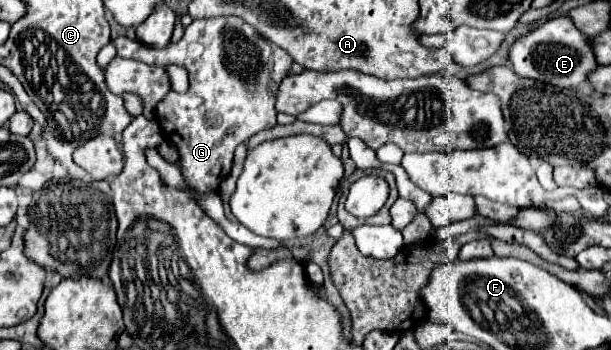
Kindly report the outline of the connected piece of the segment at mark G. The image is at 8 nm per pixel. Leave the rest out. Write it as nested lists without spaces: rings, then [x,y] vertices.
[[[203,18],[203,20],[193,20],[193,22],[185,28],[183,38],[181,38],[179,42],[175,42],[175,44],[169,44],[169,46],[163,48],[163,50],[153,50],[153,48],[141,46],[141,44],[137,44],[135,40],[129,40],[127,36],[119,36],[119,38],[115,38],[113,42],[115,42],[115,48],[117,48],[117,56],[121,56],[121,58],[133,58],[133,60],[141,60],[141,62],[145,62],[145,64],[155,64],[155,66],[159,66],[159,64],[179,64],[179,66],[183,66],[183,68],[189,72],[189,90],[183,92],[183,94],[179,94],[179,92],[169,92],[169,94],[157,104],[157,108],[155,108],[155,116],[159,118],[159,124],[161,124],[163,132],[167,132],[169,140],[179,148],[179,154],[181,154],[179,170],[181,170],[183,180],[187,182],[187,186],[189,186],[191,190],[195,190],[197,194],[217,192],[221,180],[223,180],[223,178],[231,172],[231,168],[233,168],[235,148],[237,148],[239,144],[247,142],[253,134],[257,134],[257,132],[261,132],[261,130],[269,130],[269,128],[273,128],[273,126],[277,124],[275,98],[277,98],[279,82],[289,74],[293,60],[291,60],[291,56],[289,56],[285,50],[281,50],[281,48],[275,46],[273,42],[267,42],[267,38],[263,38],[253,26],[247,26],[247,22],[243,22],[243,18]]]

